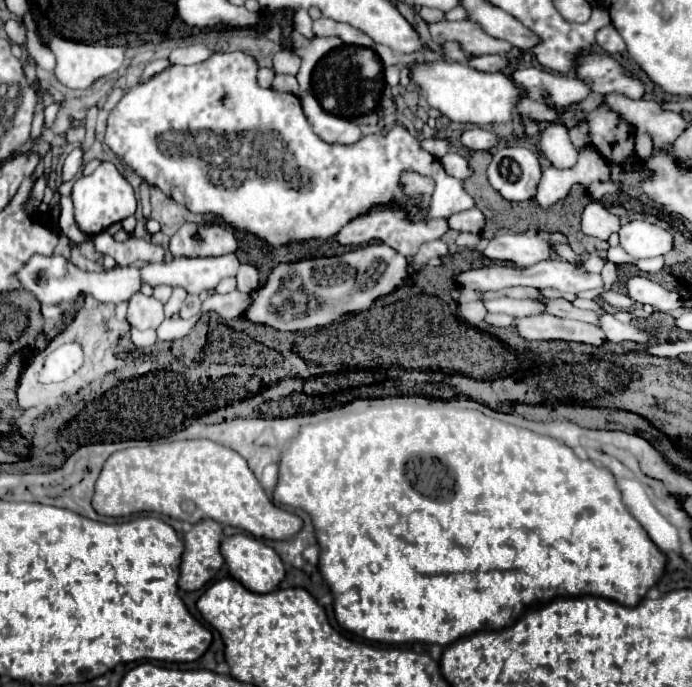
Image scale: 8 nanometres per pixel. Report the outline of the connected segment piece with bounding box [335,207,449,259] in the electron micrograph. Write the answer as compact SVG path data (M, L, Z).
M389 207L389 209L373 209L373 213L367 213L365 217L357 217L357 221L351 221L349 225L345 225L345 229L341 229L341 233L337 233L337 241L341 245L367 245L371 241L381 241L389 247L393 247L397 253L401 253L407 259L413 259L419 251L419 247L427 241L439 239L445 231L447 231L447 221L419 221L419 223L411 223L405 217L405 211L399 207Z

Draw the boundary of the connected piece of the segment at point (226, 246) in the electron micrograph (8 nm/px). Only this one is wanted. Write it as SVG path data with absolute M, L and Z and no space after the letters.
M189 223L183 225L169 241L169 251L173 257L221 257L221 255L229 255L237 251L237 239L233 237L231 231L219 227L219 225L211 225L211 227L201 227L197 223Z

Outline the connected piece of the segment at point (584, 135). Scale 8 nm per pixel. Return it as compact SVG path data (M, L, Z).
M597 107L587 115L587 121L569 131L577 149L593 145L607 161L627 165L639 161L633 151L633 129L621 117L605 107Z

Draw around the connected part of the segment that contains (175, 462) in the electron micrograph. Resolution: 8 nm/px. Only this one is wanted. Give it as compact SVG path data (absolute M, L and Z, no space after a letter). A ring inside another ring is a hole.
M209 439L173 441L113 453L97 479L93 507L105 517L159 513L189 523L213 519L271 541L295 537L303 529L301 517L277 507L267 497L237 451Z

